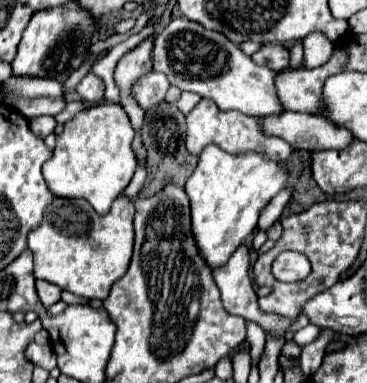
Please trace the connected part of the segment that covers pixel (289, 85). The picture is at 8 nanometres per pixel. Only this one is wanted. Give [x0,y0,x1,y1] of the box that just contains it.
[275,47,347,114]

